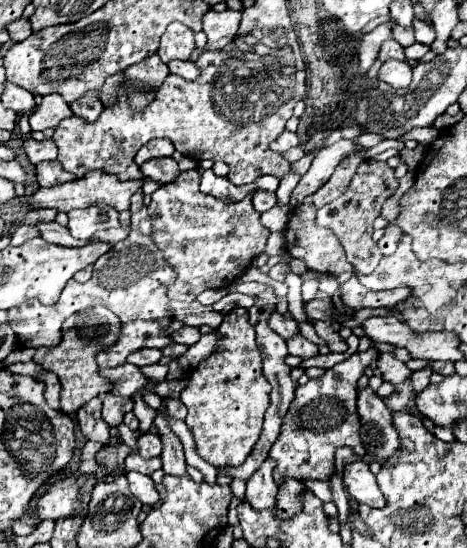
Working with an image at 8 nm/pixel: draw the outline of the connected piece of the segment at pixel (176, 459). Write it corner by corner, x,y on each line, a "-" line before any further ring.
162,414
156,416
154,424
160,428
162,432
162,468
166,474
174,474
174,476
186,476
186,460
184,460
184,452
182,452
182,444
180,440
170,432
168,422

